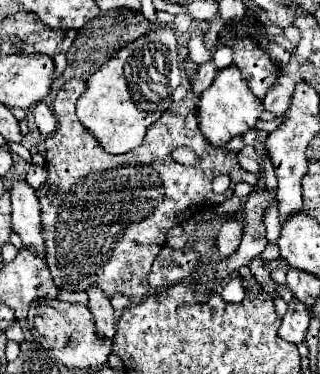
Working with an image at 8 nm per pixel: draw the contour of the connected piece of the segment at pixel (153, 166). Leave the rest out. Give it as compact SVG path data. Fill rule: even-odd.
M69 80L61 86L53 102L57 128L45 136L45 166L49 172L47 182L59 186L59 196L55 202L49 202L45 198L47 186L37 190L45 258L59 290L79 292L101 288L107 298L125 294L133 304L139 304L149 296L147 276L157 252L165 246L167 232L207 206L217 206L231 198L237 182L257 184L259 176L241 170L235 152L215 148L205 140L193 116L195 96L191 90L183 102L173 102L171 108L147 128L139 148L121 156L107 154L75 116L75 104L85 88L85 82ZM181 146L197 154L197 164L185 166L173 160L171 152ZM219 174L229 174L231 186L223 194L213 194L211 184Z

